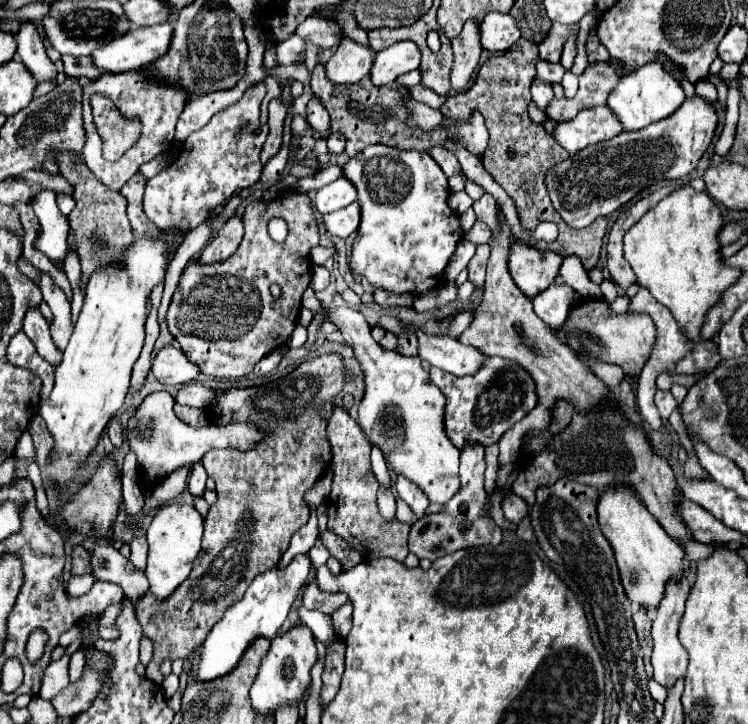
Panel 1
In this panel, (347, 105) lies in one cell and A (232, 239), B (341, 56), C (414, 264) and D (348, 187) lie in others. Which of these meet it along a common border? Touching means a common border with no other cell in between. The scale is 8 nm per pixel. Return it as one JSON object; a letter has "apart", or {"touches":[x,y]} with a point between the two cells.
{"A":"apart","B":{"touches":[341,83]},"C":{"touches":[389,145]},"D":"apart"}

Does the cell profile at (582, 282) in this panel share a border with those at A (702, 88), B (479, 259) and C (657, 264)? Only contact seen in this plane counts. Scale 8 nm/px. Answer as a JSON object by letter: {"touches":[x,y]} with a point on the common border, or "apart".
{"A":"apart","B":"apart","C":"apart"}

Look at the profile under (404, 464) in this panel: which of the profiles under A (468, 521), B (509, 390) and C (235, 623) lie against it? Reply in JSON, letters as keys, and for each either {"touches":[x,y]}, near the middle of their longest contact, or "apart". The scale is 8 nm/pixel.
{"A":{"touches":[459,480]},"B":{"touches":[444,409]},"C":"apart"}

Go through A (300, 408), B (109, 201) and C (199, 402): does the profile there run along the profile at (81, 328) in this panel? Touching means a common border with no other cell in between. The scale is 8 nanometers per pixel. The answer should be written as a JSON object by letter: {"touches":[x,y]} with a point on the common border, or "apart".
{"A":"apart","B":{"touches":[105,265]},"C":"apart"}

